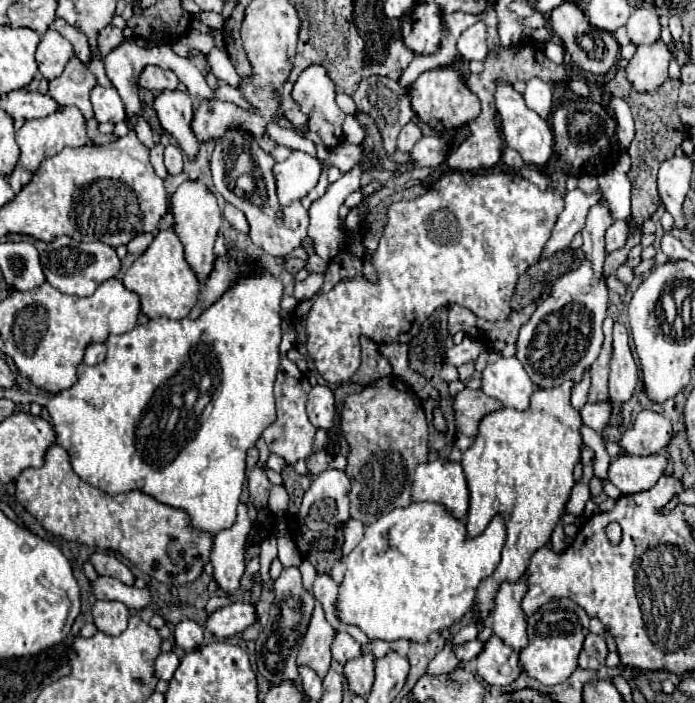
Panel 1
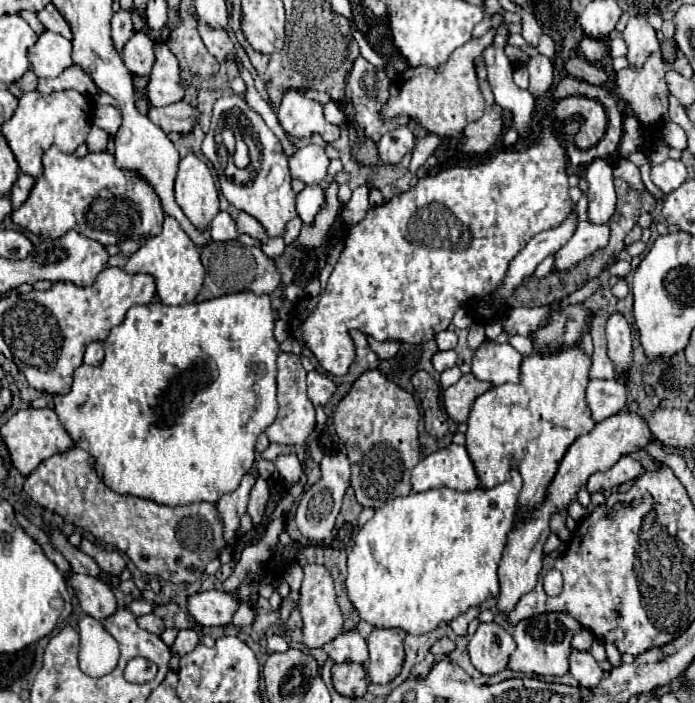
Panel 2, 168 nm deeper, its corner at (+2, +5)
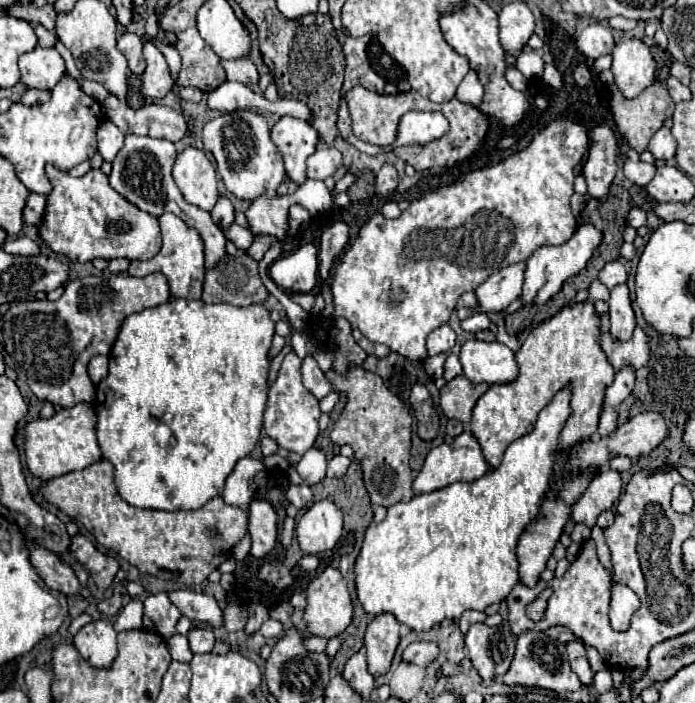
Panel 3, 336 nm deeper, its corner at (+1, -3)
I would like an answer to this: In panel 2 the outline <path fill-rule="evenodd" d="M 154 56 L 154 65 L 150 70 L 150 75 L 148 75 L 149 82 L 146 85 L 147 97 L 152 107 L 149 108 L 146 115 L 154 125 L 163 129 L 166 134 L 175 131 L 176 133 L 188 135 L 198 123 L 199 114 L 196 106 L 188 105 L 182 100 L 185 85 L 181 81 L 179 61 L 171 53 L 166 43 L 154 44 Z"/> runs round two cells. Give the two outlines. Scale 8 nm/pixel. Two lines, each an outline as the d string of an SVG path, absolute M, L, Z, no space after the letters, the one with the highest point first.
M166 43L154 44L155 61L146 85L150 105L164 107L182 101L185 88L181 81L181 71L177 57L171 53Z
M183 100L164 107L152 106L146 115L154 125L163 129L164 133L175 131L184 135L193 131L199 116L196 106L188 105Z

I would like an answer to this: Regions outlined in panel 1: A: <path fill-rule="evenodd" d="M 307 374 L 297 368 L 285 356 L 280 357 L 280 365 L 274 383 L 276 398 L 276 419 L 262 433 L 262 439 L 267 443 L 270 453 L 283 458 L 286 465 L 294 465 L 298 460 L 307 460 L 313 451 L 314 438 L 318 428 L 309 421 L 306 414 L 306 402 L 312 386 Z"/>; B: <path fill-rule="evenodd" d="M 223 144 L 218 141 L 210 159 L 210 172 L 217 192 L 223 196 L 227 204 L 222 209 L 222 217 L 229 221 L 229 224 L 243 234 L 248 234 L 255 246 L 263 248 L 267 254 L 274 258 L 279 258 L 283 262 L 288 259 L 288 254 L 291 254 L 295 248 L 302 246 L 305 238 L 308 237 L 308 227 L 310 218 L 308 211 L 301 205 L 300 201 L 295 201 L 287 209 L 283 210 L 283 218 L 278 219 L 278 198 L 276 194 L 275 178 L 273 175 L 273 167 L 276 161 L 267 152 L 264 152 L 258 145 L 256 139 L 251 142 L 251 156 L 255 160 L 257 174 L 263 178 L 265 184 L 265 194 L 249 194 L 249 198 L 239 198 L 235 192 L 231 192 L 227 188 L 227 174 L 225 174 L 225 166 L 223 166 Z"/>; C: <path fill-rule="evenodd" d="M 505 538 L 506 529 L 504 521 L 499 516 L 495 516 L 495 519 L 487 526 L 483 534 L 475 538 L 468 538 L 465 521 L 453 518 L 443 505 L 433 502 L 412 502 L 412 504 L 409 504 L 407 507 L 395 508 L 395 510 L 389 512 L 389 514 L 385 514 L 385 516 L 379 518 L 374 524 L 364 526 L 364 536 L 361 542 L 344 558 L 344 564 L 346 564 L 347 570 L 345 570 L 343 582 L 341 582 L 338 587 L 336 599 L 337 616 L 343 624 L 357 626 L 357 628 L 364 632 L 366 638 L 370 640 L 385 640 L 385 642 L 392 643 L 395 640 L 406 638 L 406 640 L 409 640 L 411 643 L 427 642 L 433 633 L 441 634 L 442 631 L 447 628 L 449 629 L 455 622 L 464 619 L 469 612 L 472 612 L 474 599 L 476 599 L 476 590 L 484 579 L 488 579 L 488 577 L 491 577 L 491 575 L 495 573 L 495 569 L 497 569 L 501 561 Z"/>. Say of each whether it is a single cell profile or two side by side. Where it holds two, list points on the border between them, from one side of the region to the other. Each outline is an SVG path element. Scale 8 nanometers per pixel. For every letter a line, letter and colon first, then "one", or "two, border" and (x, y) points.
A: one
B: two, border (227, 202), (232, 203), (244, 215), (249, 228), (248, 233)
C: one

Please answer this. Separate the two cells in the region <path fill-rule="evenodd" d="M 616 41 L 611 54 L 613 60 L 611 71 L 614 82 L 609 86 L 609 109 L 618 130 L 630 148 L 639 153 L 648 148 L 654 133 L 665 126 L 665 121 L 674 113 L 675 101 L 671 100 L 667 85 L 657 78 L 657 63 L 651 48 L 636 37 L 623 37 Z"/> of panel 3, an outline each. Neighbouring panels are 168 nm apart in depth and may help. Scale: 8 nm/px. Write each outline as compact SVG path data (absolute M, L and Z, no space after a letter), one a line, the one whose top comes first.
M624 36L623 40L618 39L611 52L611 71L622 96L633 99L657 78L657 63L642 39Z
M656 78L650 86L633 99L622 96L620 89L615 84L609 86L609 109L618 130L630 148L639 153L648 148L648 144L654 133L665 126L665 121L674 113L675 101L671 100L667 85L660 78Z

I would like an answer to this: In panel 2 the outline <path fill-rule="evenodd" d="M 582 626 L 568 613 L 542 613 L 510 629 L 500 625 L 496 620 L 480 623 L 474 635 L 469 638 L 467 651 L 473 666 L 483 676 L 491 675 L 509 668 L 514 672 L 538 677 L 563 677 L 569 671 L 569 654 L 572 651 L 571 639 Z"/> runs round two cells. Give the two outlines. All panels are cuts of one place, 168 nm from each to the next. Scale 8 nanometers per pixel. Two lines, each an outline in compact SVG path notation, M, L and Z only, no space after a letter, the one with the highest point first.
M542 613L512 626L512 637L516 649L509 656L508 668L524 675L538 677L563 677L569 671L569 654L572 651L571 639L582 626L568 613Z
M496 620L483 622L474 635L468 638L470 661L483 676L489 678L508 668L509 656L516 649L511 629L500 625Z

